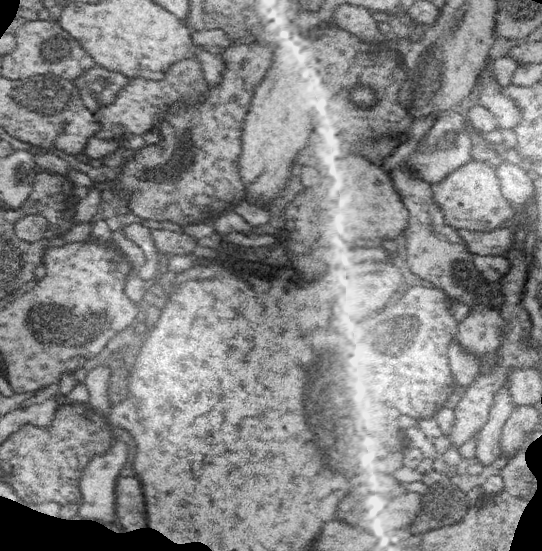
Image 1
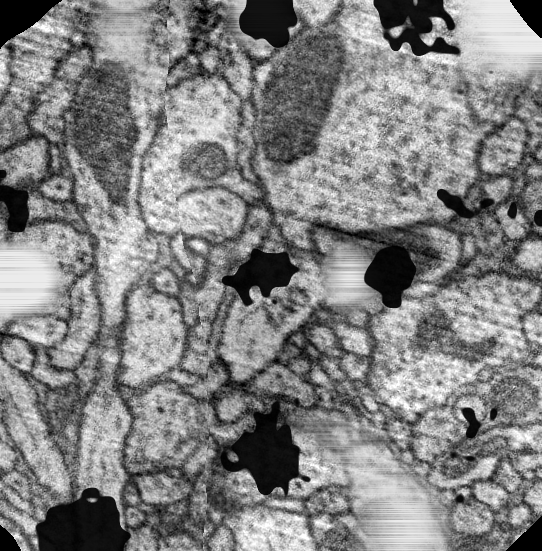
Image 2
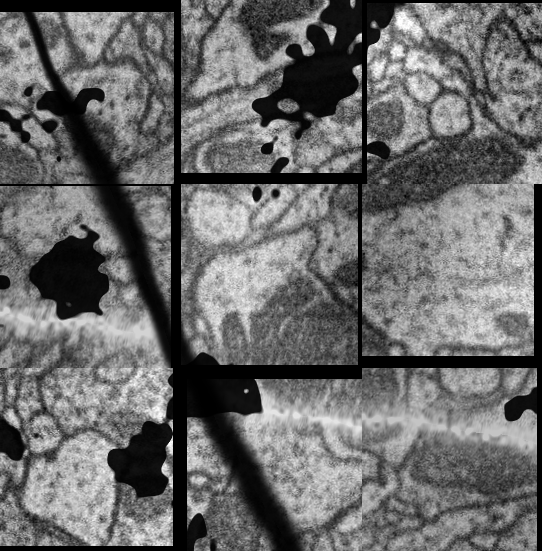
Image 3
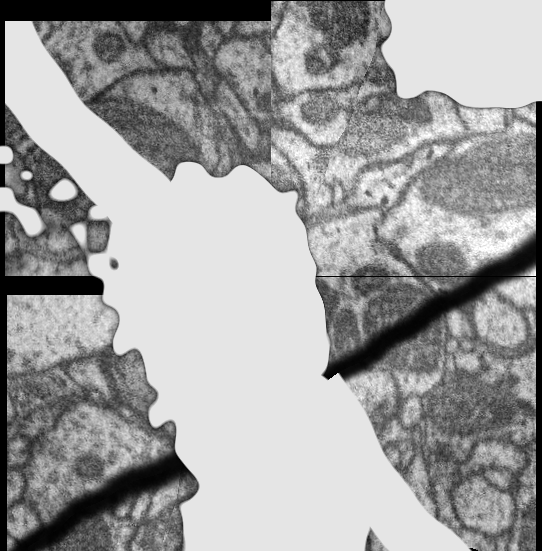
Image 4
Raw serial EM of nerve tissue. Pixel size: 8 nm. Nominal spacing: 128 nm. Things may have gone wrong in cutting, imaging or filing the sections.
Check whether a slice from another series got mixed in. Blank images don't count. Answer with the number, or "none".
none

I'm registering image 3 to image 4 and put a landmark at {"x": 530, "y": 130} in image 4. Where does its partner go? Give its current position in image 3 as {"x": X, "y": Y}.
{"x": 491, "y": 135}

